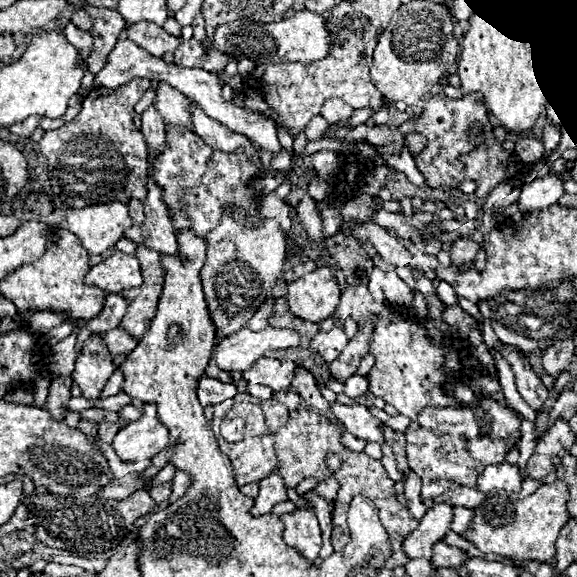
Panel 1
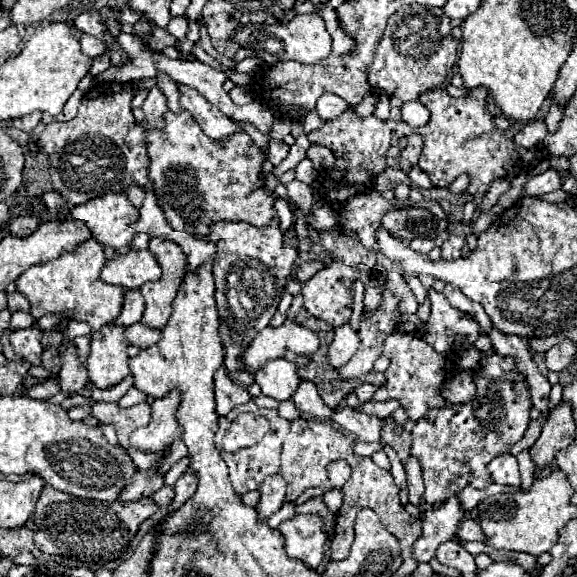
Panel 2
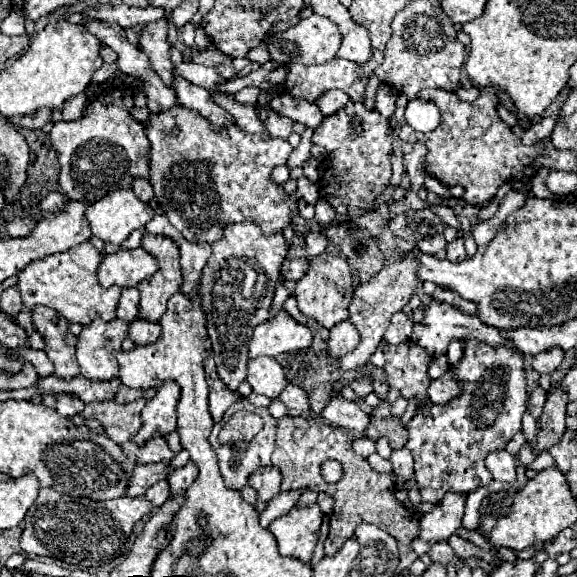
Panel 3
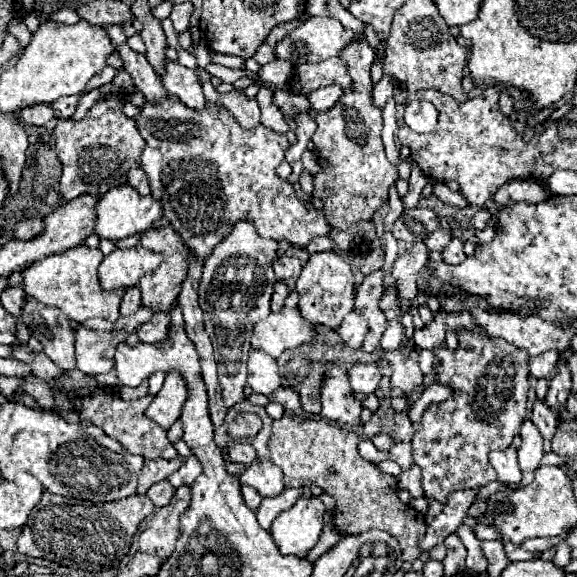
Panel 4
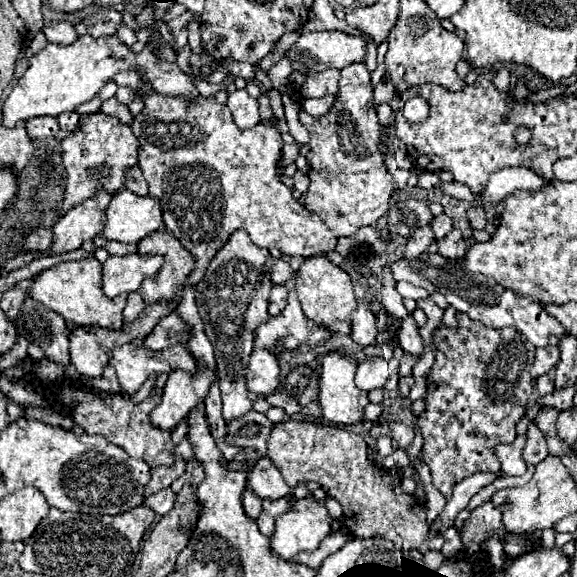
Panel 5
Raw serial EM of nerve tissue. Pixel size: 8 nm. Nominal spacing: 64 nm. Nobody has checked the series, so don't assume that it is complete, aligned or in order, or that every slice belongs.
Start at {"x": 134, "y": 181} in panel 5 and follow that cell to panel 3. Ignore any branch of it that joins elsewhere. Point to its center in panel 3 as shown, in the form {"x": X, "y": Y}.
{"x": 144, "y": 191}

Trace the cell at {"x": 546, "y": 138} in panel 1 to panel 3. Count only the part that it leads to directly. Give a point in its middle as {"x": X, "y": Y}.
{"x": 567, "y": 109}

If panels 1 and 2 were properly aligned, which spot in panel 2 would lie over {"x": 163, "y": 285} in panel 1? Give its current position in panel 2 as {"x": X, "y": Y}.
{"x": 178, "y": 281}

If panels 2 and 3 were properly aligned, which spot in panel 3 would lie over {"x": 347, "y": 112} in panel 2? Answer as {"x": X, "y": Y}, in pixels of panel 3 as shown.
{"x": 354, "y": 113}

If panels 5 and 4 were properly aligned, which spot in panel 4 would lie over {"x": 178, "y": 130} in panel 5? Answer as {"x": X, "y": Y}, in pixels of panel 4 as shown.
{"x": 177, "y": 123}

